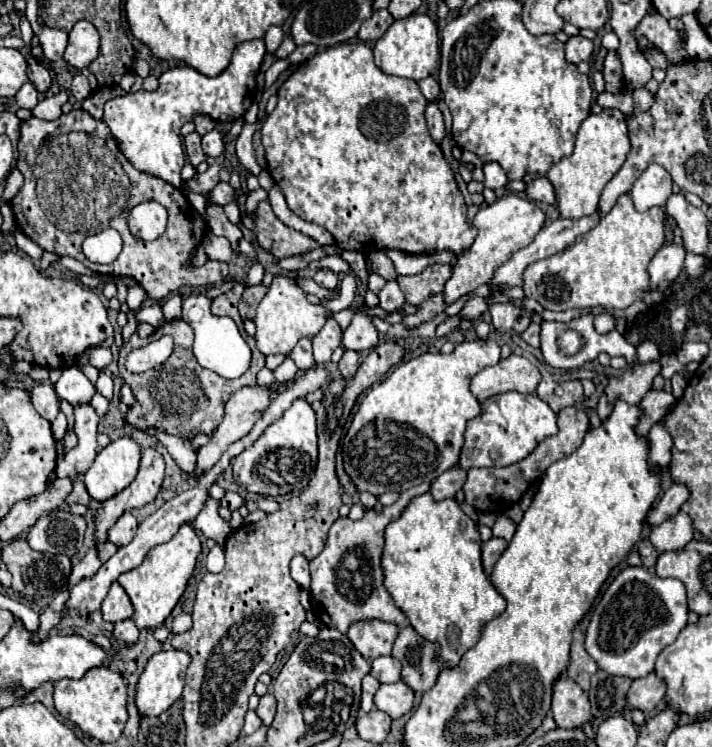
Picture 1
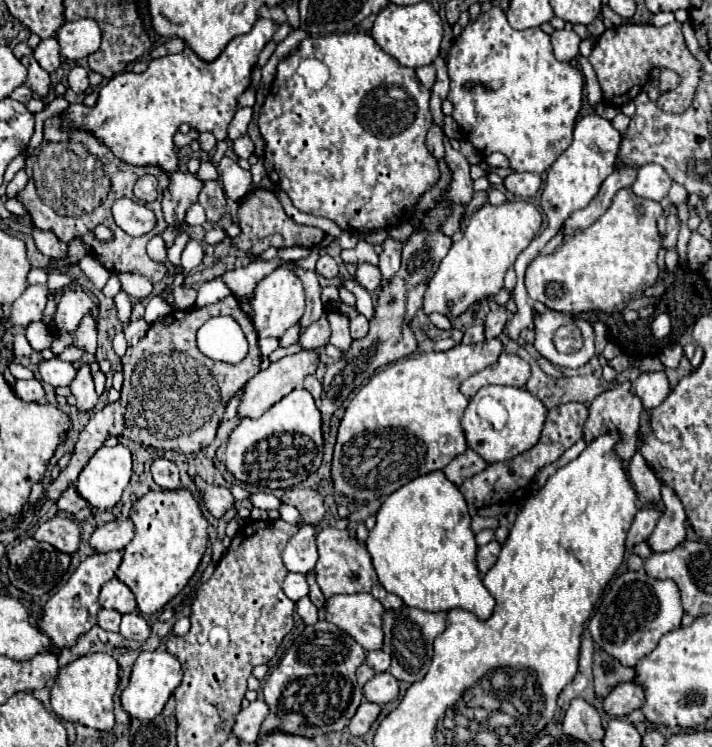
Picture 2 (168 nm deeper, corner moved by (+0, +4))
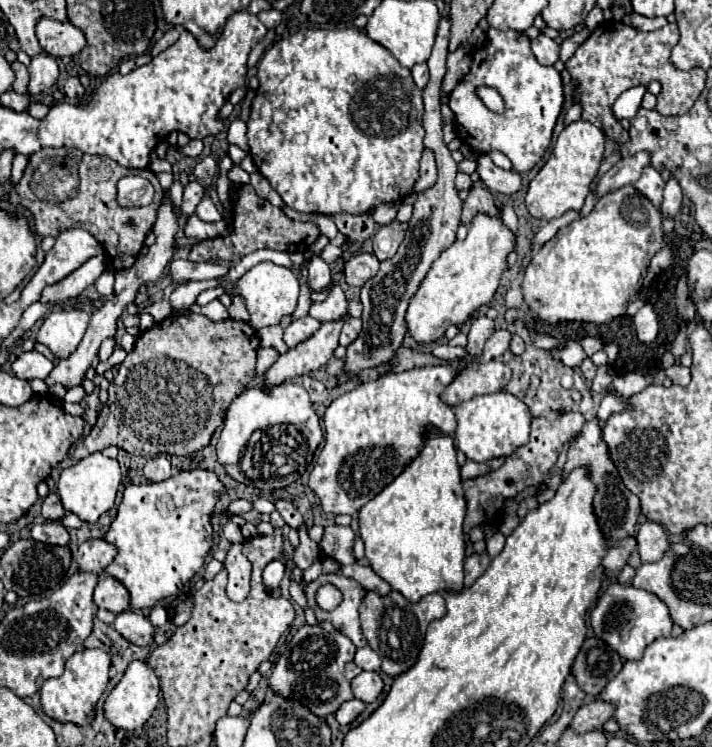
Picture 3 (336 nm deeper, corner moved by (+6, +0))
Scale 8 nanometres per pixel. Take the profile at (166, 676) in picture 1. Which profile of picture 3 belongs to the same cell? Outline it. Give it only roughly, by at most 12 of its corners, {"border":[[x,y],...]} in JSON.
{"border":[[144,660],[130,662],[104,700],[120,730],[142,728],[158,704],[160,682]]}

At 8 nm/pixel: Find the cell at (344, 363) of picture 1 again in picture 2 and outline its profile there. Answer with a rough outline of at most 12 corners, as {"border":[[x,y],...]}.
{"border":[[326,310],[332,326],[330,344],[342,354],[350,350],[352,336],[348,318],[336,310]]}

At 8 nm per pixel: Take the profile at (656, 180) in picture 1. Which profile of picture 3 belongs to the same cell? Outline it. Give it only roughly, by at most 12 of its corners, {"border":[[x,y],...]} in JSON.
{"border":[[646,166],[634,184],[656,208],[662,204],[664,180]]}

